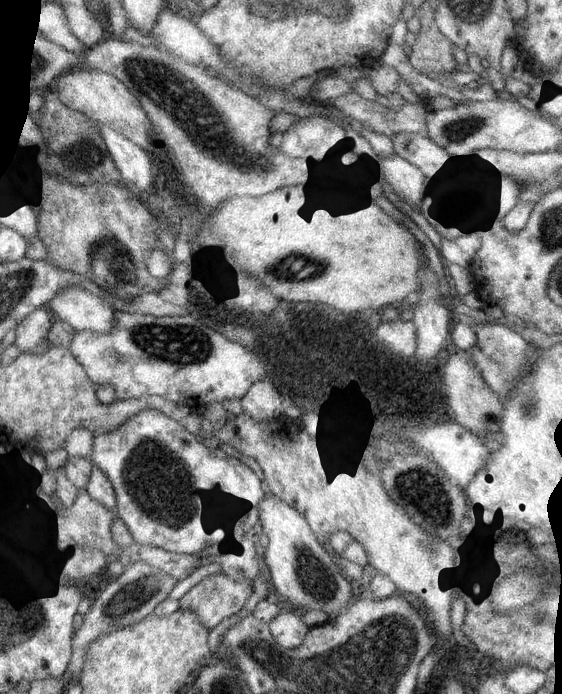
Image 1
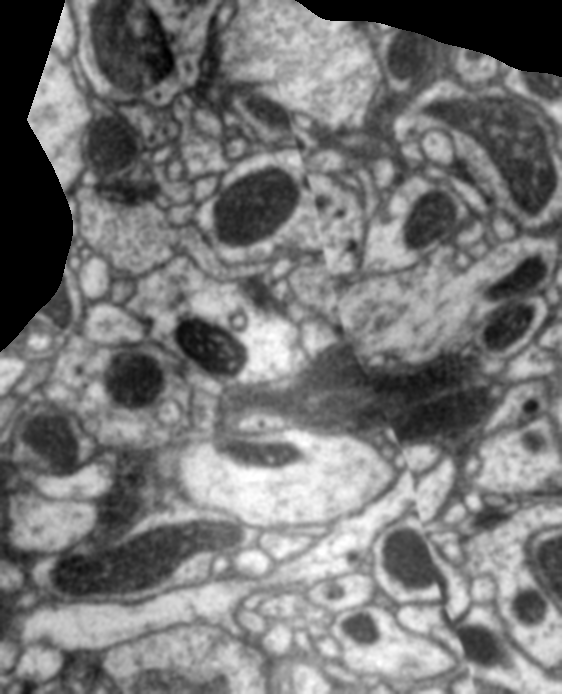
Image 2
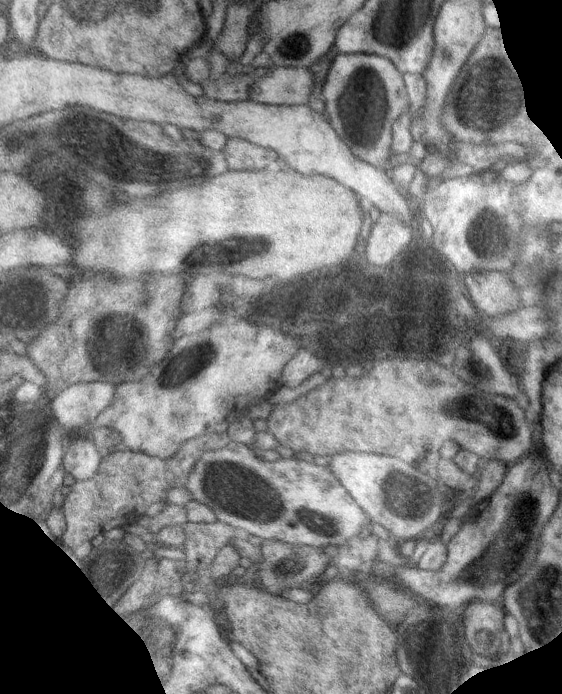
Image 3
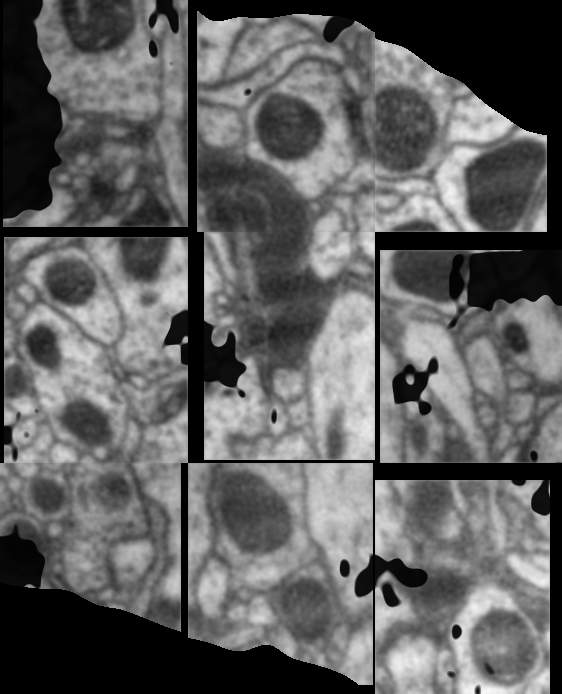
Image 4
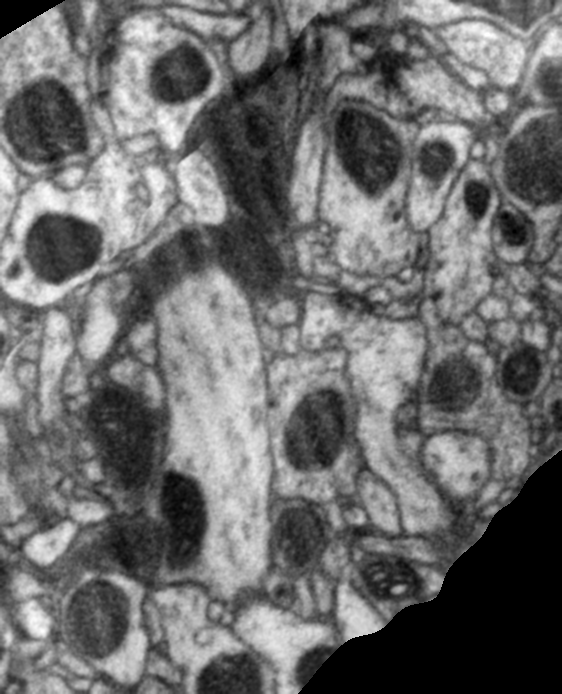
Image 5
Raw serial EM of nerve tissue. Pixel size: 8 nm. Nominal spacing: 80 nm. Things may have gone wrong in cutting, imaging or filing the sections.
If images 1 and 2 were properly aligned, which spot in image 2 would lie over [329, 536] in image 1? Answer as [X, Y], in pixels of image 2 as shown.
[443, 258]

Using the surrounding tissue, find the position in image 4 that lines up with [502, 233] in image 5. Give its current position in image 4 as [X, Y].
[27, 377]

